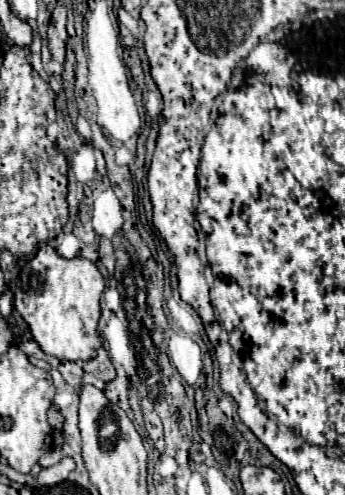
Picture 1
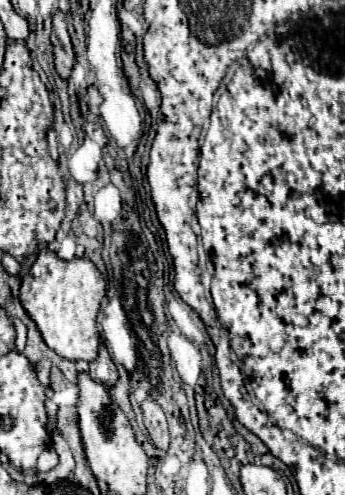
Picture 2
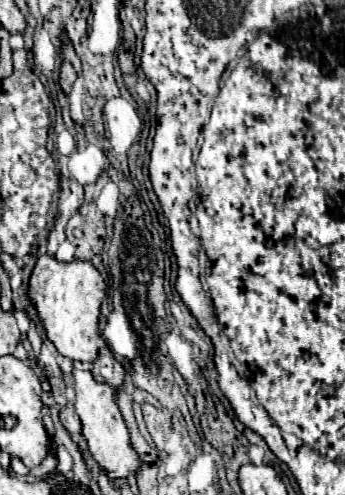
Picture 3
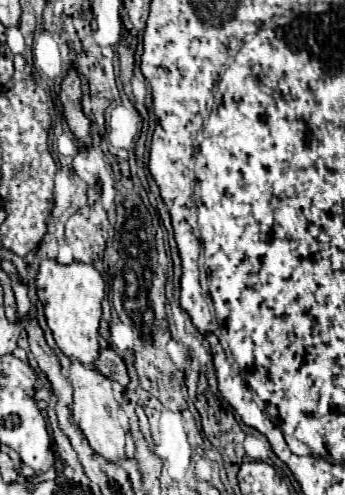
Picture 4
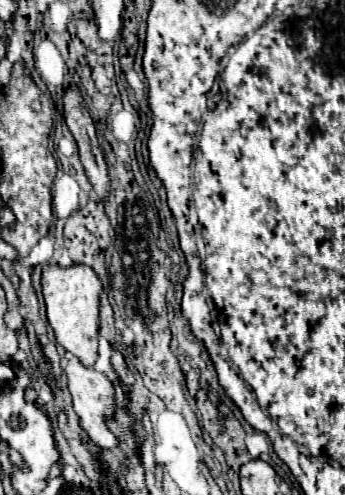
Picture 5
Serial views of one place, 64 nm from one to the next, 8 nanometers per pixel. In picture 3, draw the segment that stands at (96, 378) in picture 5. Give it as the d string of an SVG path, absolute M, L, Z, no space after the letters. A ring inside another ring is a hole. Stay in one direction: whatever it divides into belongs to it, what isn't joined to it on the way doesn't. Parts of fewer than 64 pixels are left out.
M74 368L74 386L76 386L76 414L82 420L82 432L88 442L90 458L94 464L100 464L108 472L108 476L124 476L136 472L140 466L140 458L130 444L130 434L124 424L124 418L116 404L116 390L106 382L96 382L90 370Z

